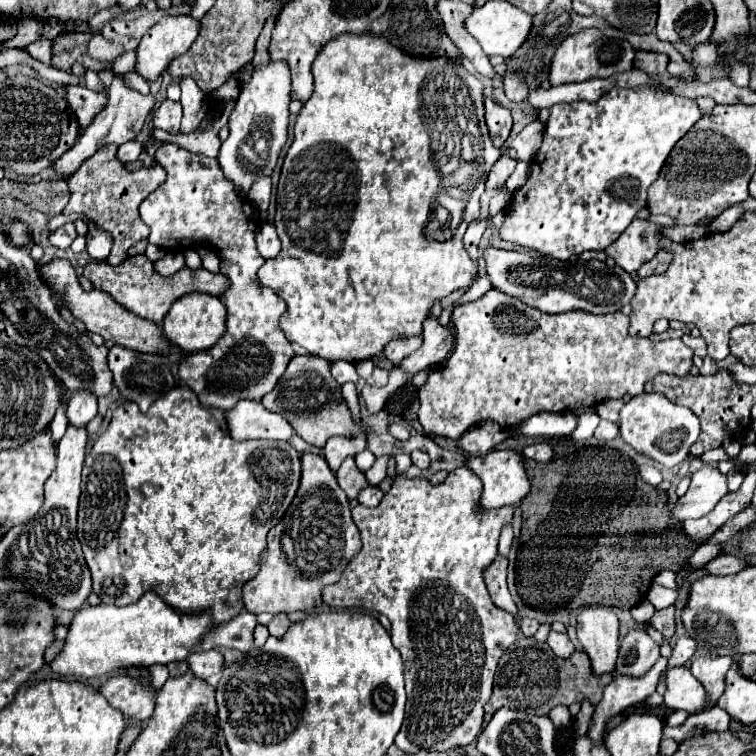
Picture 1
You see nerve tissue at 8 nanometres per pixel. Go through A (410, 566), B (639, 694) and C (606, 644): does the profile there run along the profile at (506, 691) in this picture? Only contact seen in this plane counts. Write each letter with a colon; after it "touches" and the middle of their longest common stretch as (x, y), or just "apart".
A: touches (495, 673)
B: touches (604, 688)
C: touches (591, 664)

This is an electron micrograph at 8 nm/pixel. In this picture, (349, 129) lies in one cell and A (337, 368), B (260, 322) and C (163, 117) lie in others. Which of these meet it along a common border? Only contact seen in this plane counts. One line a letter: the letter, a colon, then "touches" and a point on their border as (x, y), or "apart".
A: touches (343, 360)
B: touches (278, 297)
C: apart

